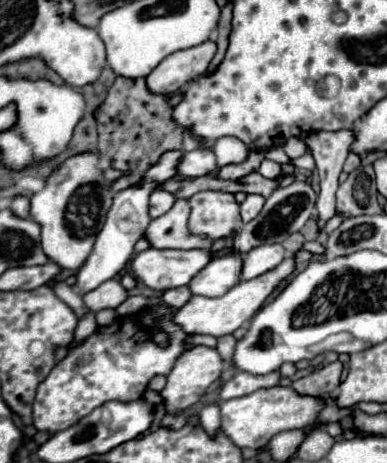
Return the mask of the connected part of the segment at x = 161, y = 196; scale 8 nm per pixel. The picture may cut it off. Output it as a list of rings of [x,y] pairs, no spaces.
[[[155,189],[149,197],[149,215],[151,219],[161,217],[163,213],[167,213],[175,203],[175,197],[163,189]]]

